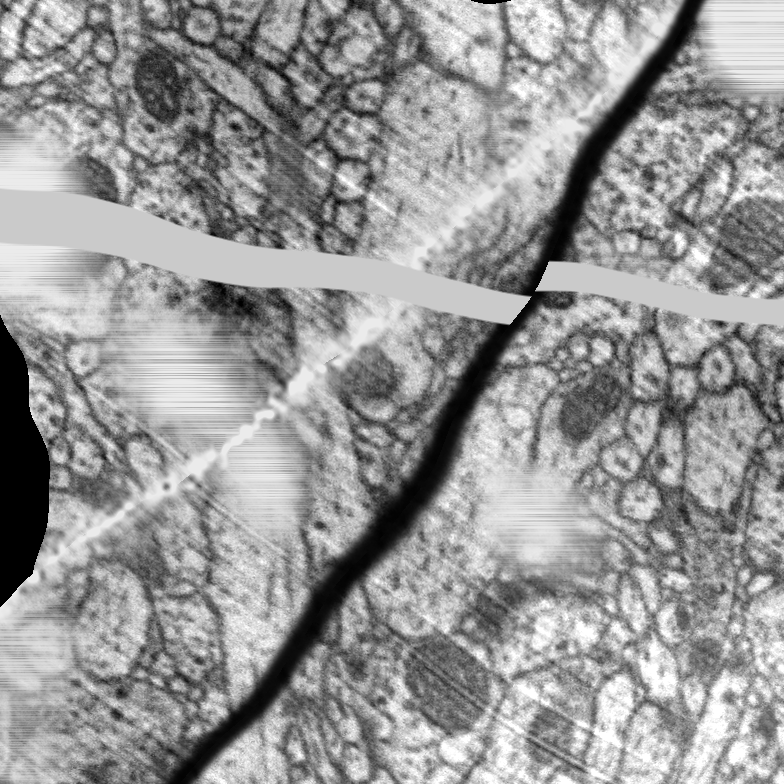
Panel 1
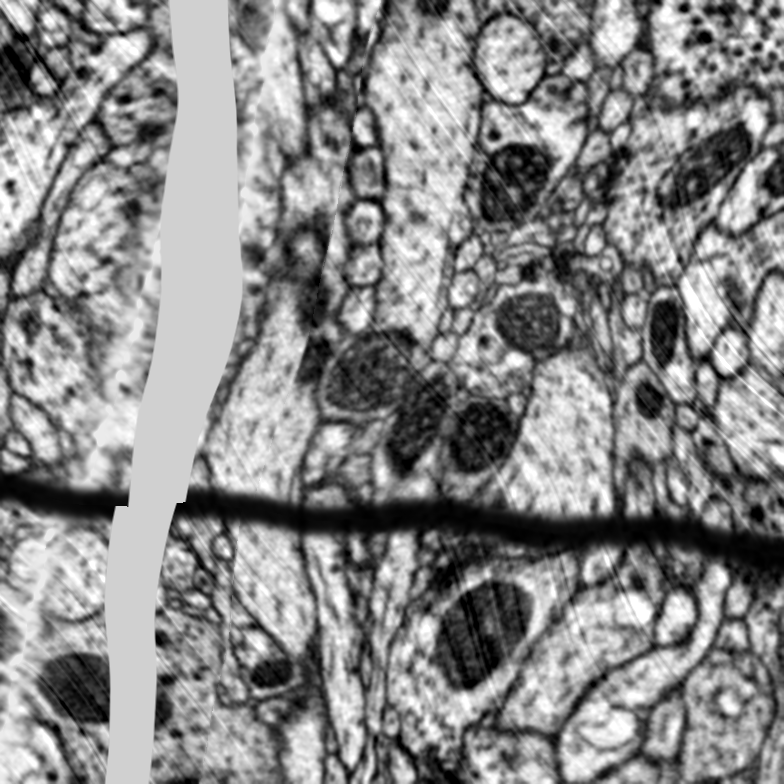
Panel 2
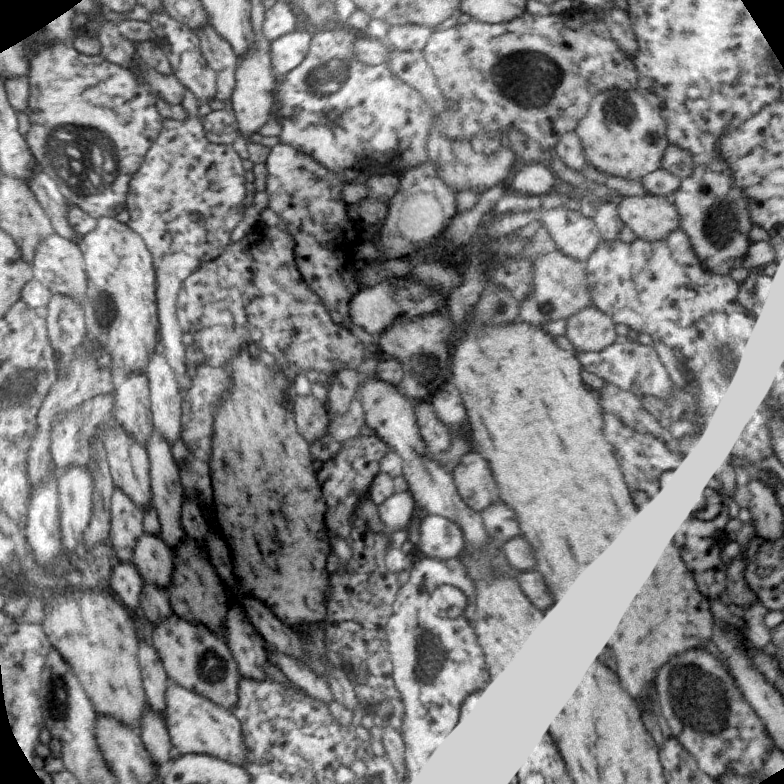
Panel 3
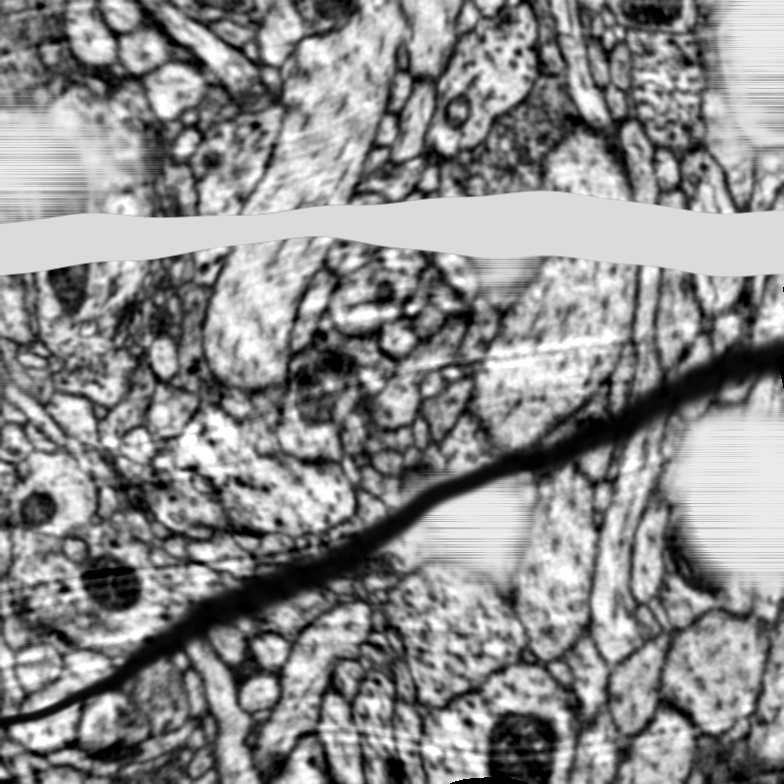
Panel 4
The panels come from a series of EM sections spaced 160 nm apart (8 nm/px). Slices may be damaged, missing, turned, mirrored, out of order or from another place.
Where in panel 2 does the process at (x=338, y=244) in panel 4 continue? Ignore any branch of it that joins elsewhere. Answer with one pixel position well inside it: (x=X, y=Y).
(x=355, y=311)

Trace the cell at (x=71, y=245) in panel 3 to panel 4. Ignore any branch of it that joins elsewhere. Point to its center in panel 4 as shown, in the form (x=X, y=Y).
(x=614, y=633)

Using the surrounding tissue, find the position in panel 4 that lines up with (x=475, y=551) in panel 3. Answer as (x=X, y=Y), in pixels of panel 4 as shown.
(x=413, y=149)

